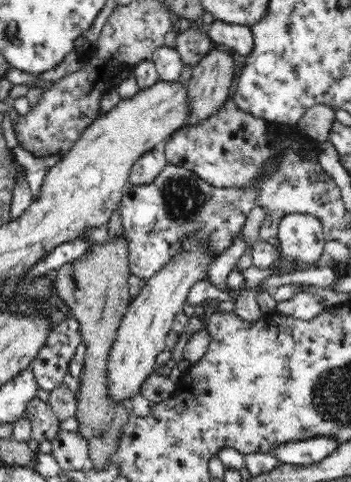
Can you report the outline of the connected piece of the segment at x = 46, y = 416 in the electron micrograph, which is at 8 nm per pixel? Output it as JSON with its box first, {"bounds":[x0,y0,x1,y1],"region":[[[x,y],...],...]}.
{"bounds":[24,397,61,442],"region":[[[35,397],[28,401],[25,411],[24,417],[27,417],[31,423],[32,439],[42,442],[51,441],[57,437],[61,421],[57,420],[48,402]]]}

